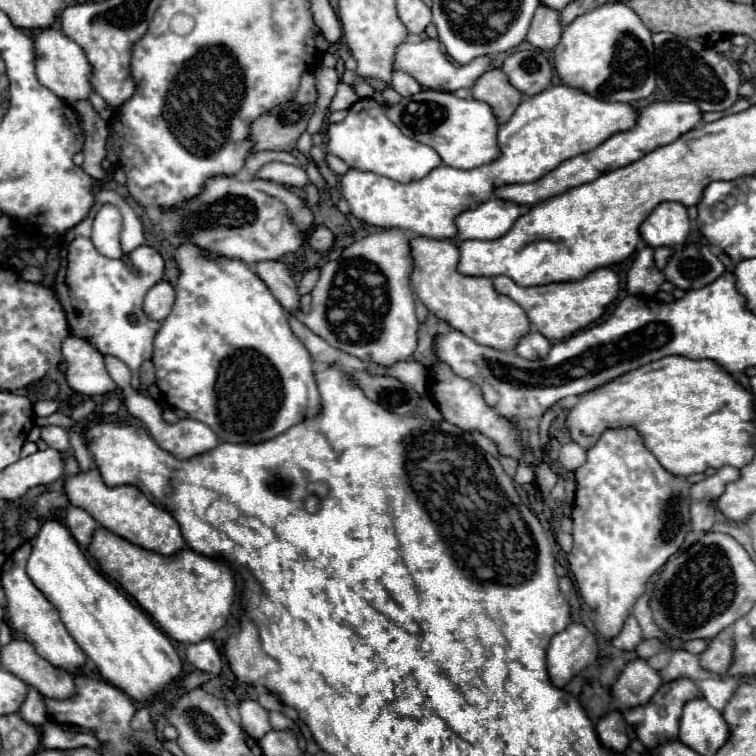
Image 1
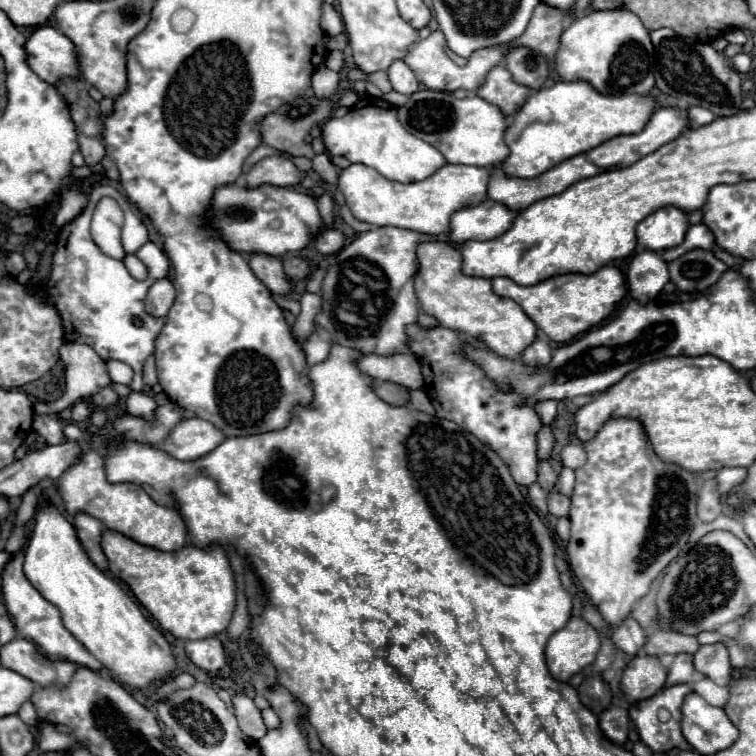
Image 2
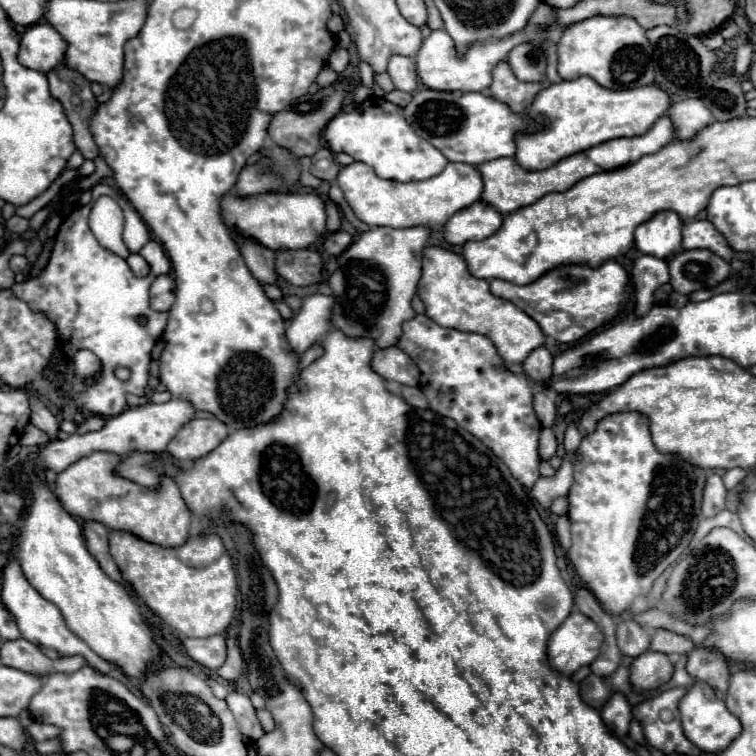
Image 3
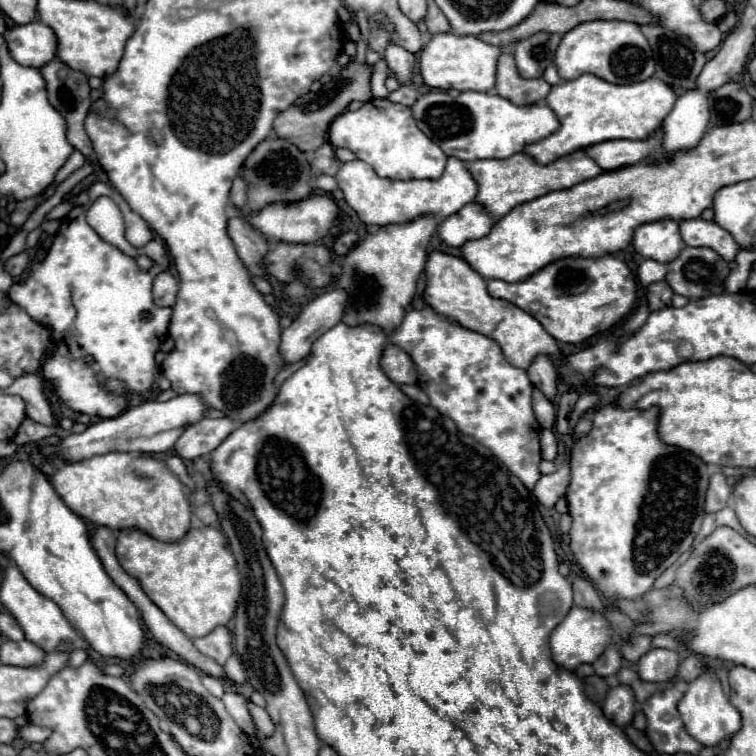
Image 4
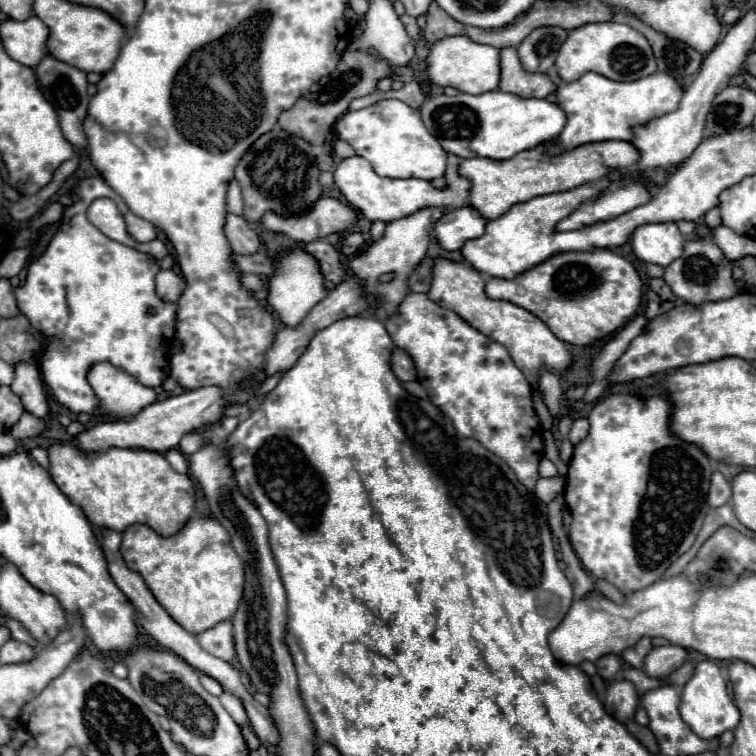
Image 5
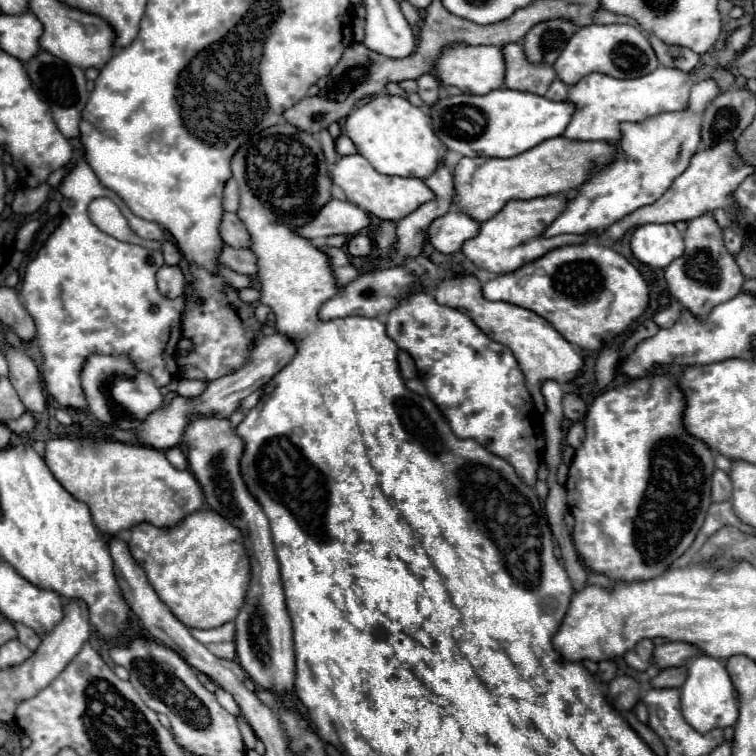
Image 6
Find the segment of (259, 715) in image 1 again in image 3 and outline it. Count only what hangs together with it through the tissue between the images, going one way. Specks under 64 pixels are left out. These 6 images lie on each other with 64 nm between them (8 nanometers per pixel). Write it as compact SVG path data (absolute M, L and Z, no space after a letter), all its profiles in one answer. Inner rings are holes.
M230 692L226 696L226 704L232 710L242 734L246 734L250 740L258 740L264 734L258 718L256 718L256 710L254 710L254 706L246 694Z

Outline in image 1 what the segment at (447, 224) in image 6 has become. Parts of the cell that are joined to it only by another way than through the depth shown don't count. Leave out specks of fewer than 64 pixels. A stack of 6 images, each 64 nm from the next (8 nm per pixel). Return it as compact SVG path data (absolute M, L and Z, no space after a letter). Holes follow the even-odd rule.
M490 198L474 210L466 210L456 218L458 240L466 238L500 238L510 230L510 224L522 216L528 206L510 204L500 198Z

